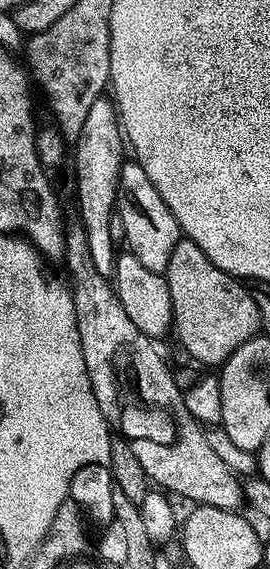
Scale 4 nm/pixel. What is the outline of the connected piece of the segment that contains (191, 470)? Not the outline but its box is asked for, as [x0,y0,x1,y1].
[62,211,243,509]

